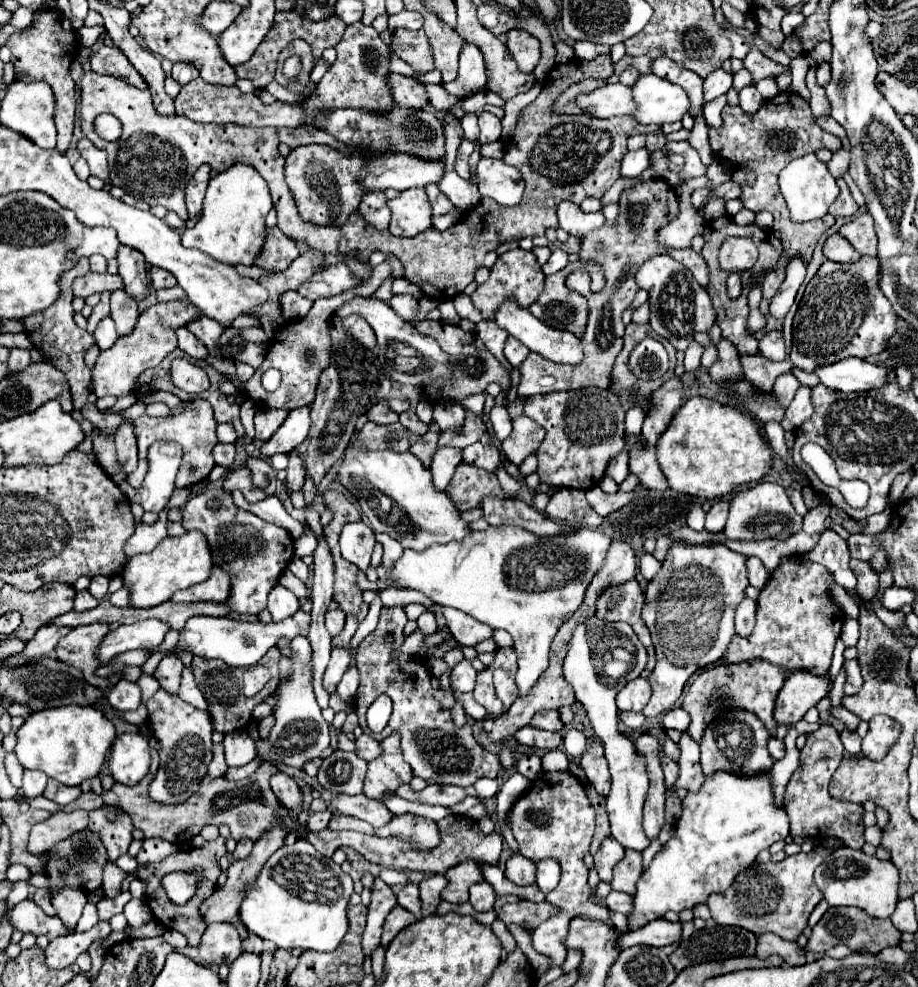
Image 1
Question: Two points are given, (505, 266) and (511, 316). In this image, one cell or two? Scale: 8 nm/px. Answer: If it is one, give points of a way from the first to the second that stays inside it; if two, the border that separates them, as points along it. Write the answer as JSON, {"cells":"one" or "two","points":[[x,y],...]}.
{"cells":"two","points":[[494,319],[500,307],[508,299],[513,299],[517,306],[529,309]]}

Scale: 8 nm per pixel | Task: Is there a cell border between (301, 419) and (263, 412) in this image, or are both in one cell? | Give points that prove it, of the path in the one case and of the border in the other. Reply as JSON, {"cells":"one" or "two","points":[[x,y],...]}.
{"cells":"two","points":[[265,442],[268,442],[268,439],[271,439],[272,435],[276,434],[276,431],[279,430],[280,425],[284,423],[289,412]]}

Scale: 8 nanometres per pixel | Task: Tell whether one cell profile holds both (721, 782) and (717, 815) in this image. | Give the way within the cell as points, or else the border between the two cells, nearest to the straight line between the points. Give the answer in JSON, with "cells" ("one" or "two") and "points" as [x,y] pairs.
{"cells":"one","points":[[719,799]]}

